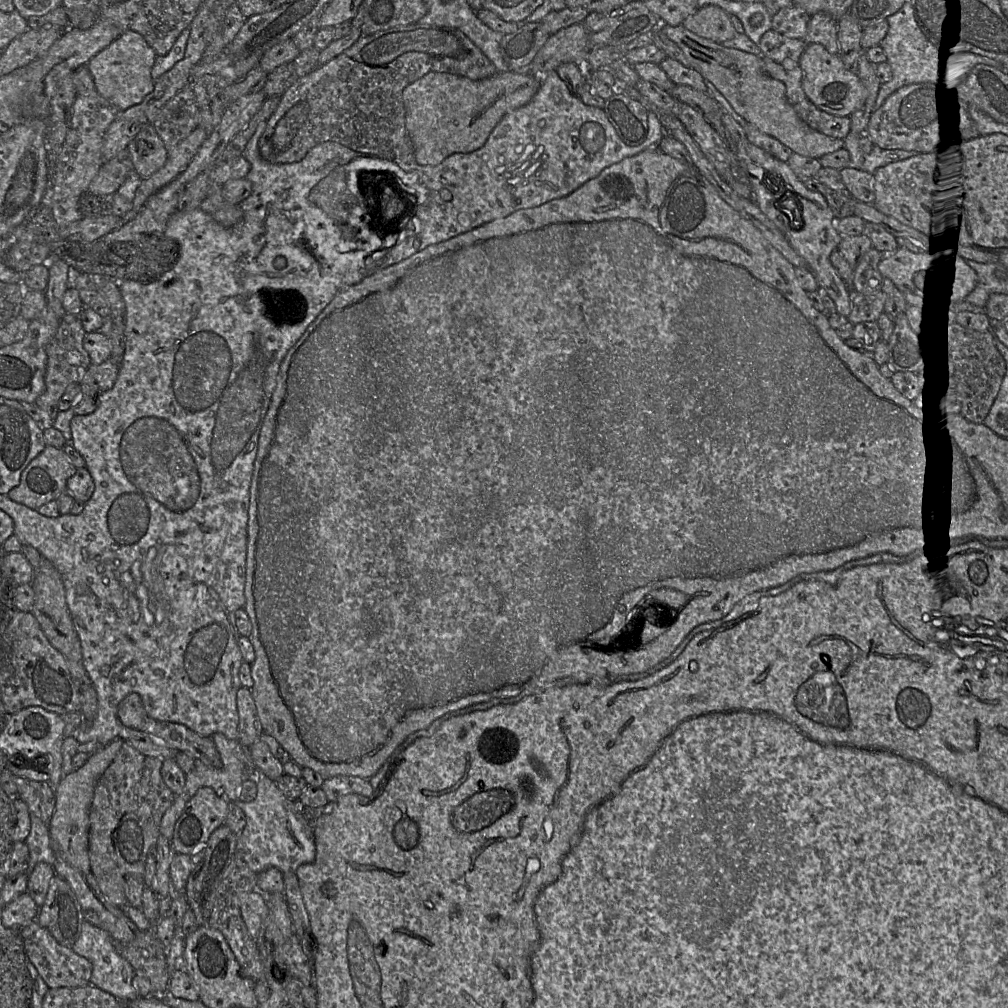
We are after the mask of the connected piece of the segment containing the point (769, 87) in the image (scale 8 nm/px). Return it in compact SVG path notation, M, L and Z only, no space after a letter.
M662 23L660 29L684 52L689 64L703 78L709 80L728 100L733 109L761 132L766 133L794 153L820 158L844 147L844 139L827 136L804 122L788 102L785 84L769 76L763 68L761 56L700 37L683 25L671 26Z

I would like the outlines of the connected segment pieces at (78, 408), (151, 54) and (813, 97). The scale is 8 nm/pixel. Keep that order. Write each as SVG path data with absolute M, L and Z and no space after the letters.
M108 359L102 364L90 364L80 385L80 399L70 409L76 415L92 414L99 405L100 397L115 385L120 364Z
M126 30L87 65L97 92L120 111L125 111L140 104L153 91L155 80L151 76L151 70L156 57L155 51L141 34Z
M808 43L799 59L801 84L809 100L819 109L836 116L850 116L865 100L865 88L858 75L847 69L839 55L829 53L819 43Z

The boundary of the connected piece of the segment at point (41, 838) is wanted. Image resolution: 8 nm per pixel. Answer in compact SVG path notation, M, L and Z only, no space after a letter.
M31 816L31 830L25 843L30 853L26 874L29 874L39 862L54 865L55 853L52 850L49 824L45 824L36 816Z

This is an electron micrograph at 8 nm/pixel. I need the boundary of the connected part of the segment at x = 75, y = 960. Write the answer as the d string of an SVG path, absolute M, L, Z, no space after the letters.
M37 920L21 928L26 957L37 969L39 975L49 988L75 988L89 985L92 974L91 962L77 955L72 948L61 945Z

